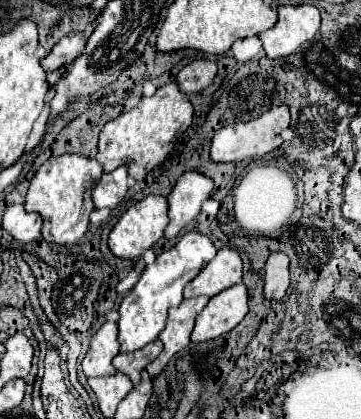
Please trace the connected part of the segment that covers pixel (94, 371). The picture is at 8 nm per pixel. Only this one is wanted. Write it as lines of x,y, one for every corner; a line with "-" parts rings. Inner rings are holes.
106,321
94,333
90,349
82,361
82,371
86,377
104,377
116,373
112,365
114,355
120,351
116,335
118,335
118,325
114,321

